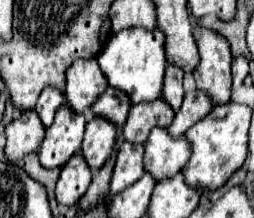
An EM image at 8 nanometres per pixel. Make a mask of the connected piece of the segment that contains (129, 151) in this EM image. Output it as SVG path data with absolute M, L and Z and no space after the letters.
M123 140L113 168L111 194L125 190L127 186L135 184L141 176L143 176L143 144L129 144L127 140Z

